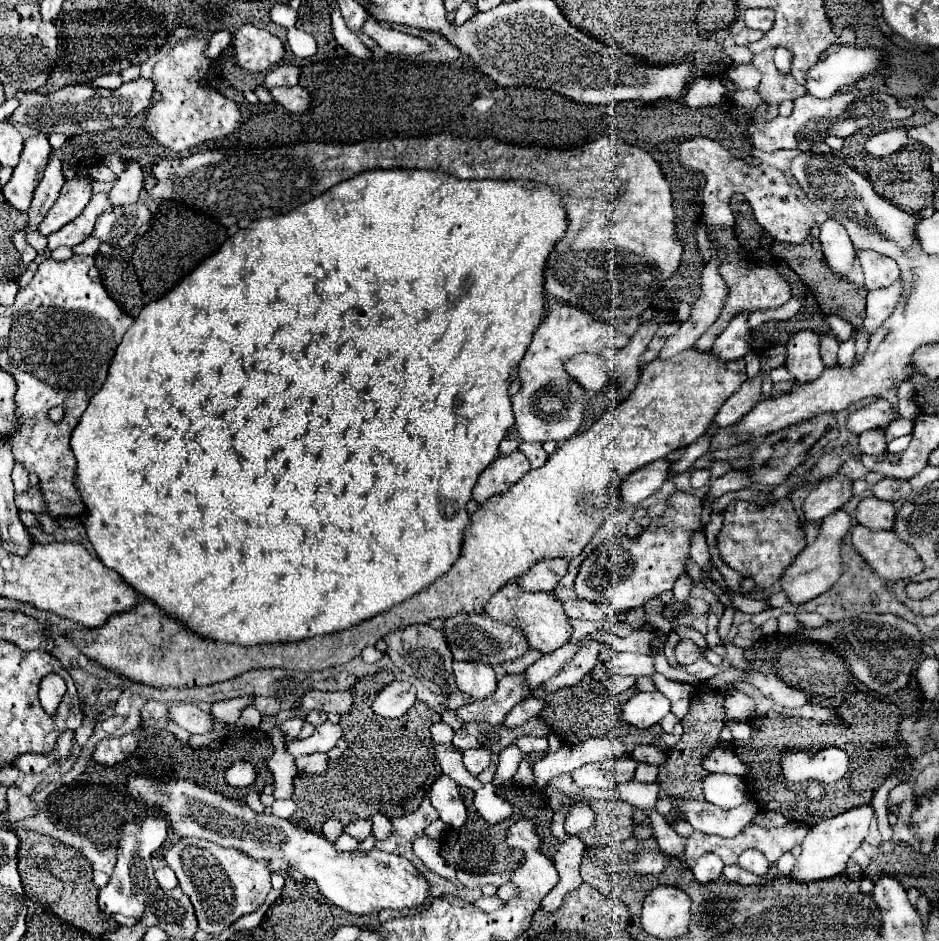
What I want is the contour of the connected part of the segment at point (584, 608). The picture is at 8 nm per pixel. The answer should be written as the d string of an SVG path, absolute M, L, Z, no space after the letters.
M568 600L562 602L568 618L580 618L580 620L598 620L604 616L616 616L618 612L612 606L598 606L584 600Z

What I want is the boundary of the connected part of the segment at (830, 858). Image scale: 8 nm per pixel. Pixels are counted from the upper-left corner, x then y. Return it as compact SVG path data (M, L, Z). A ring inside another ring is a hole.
M868 804L868 806L852 808L852 810L844 812L844 814L838 814L834 818L822 820L816 826L812 826L808 836L802 842L802 852L796 858L796 864L794 864L794 868L792 868L788 878L792 882L796 882L796 884L806 884L806 882L814 882L814 880L840 876L846 870L846 862L848 862L850 854L866 838L872 816L874 816L874 806Z

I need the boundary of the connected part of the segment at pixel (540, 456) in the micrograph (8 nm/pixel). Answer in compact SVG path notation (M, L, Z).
M522 442L520 450L528 456L532 468L540 468L548 460L548 452L542 448L540 442Z

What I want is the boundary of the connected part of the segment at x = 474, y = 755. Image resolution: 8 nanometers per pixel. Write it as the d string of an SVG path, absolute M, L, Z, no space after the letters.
M486 748L462 752L462 756L464 756L464 766L468 768L470 774L478 776L482 770L486 770L486 768L492 764L492 756L494 756L494 754L496 754L496 752L486 750Z

